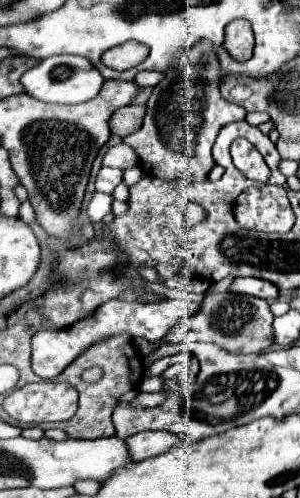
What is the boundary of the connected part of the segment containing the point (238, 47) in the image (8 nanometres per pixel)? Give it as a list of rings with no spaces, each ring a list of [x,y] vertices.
[[[235,20],[225,30],[225,48],[235,60],[249,60],[253,54],[253,30],[247,20]]]

